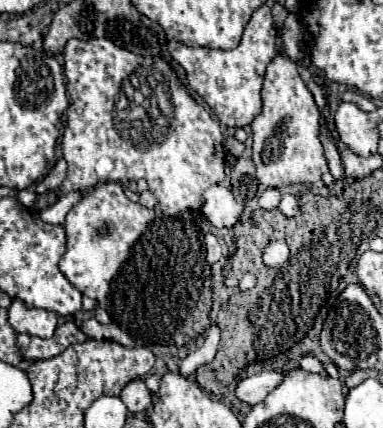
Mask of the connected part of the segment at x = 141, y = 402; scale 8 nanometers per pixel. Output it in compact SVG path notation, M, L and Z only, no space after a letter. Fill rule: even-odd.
M133 380L123 386L119 398L125 402L129 412L143 412L151 406L151 392L147 390L143 380Z

